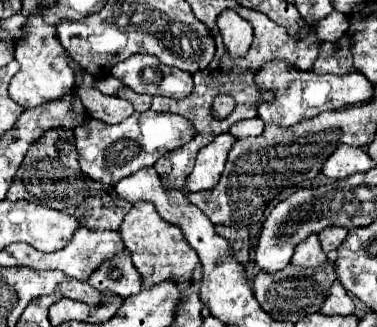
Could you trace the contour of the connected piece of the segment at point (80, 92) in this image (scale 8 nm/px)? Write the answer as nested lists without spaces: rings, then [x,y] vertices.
[[[68,59],[68,63],[76,73],[74,91],[80,97],[82,105],[88,109],[90,117],[100,119],[104,123],[120,123],[120,121],[124,121],[126,117],[130,117],[134,113],[134,107],[132,107],[130,101],[100,93],[94,87],[94,75],[92,73],[84,71],[74,59]]]

